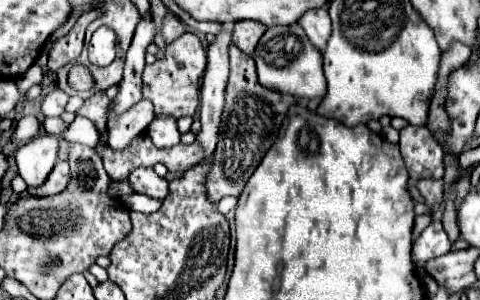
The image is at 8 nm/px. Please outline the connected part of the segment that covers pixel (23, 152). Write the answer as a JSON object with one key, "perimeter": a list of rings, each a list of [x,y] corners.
{"perimeter":[[[42,131],[38,137],[16,151],[20,177],[26,181],[26,185],[38,187],[46,181],[48,173],[56,165],[56,151],[58,139],[46,131]]]}

